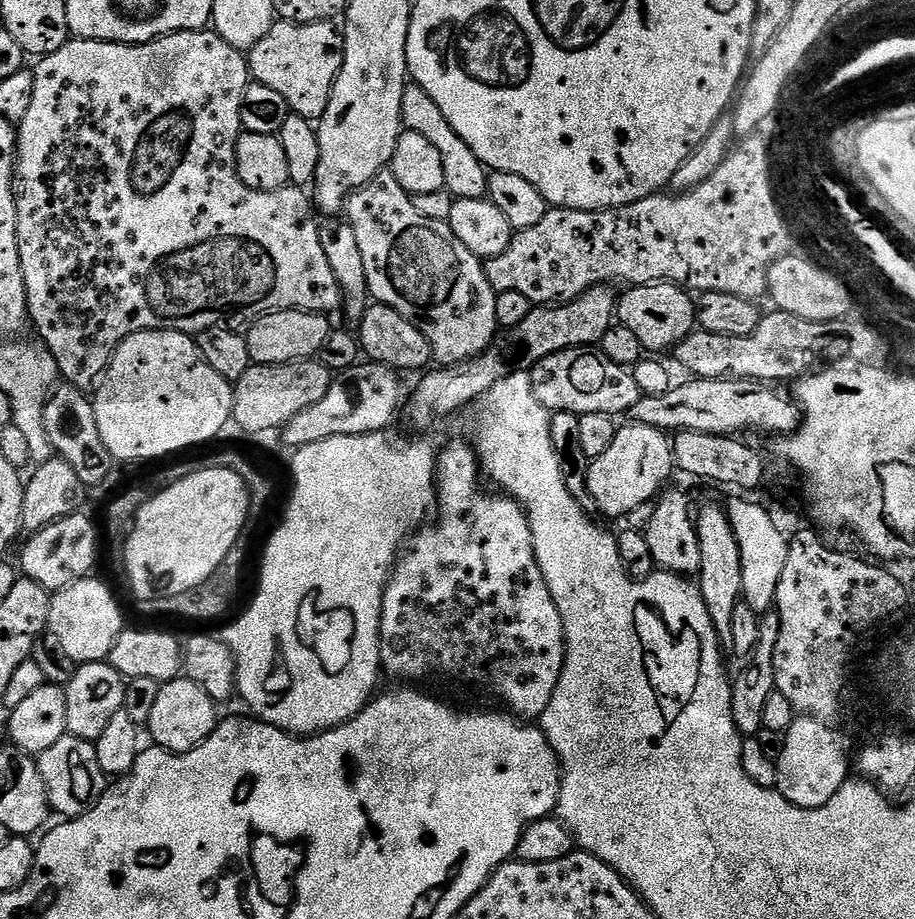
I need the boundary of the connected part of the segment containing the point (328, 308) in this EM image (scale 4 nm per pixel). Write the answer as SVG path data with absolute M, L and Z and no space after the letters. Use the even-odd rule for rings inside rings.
M201 30L199 32L171 32L169 36L160 36L157 40L151 40L149 44L115 44L105 40L78 40L69 38L66 43L54 54L43 57L40 64L34 68L34 99L30 101L30 110L26 118L18 125L16 133L16 178L12 182L12 193L16 199L16 237L18 238L18 256L22 266L22 278L26 282L26 298L28 299L28 319L31 327L36 327L40 335L39 343L54 358L58 366L60 376L63 377L71 387L88 390L93 387L108 371L108 363L118 350L118 346L130 334L138 334L146 330L174 330L175 332L187 332L199 334L211 328L226 328L235 325L237 329L244 330L256 323L261 316L270 312L319 312L321 314L332 314L342 304L338 278L334 278L334 270L330 270L330 262L326 262L326 254L322 251L322 238L320 237L320 224L316 220L317 213L314 211L313 201L310 199L303 187L289 186L280 188L276 192L263 192L262 190L250 190L242 178L238 178L236 169L236 143L242 131L240 126L240 111L242 110L242 98L250 83L248 61L241 49L230 46L219 36L215 30Z

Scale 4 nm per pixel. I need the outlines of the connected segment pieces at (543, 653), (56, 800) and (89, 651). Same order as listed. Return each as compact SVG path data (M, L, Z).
M471 443L448 444L445 448L439 449L436 462L436 508L440 517L437 518L436 524L429 523L421 527L407 541L392 570L388 585L384 587L380 619L380 667L387 675L389 672L396 682L411 682L416 686L424 686L427 680L461 680L464 684L477 684L480 688L489 688L505 704L501 705L511 715L524 722L536 722L546 710L546 706L550 706L554 686L558 686L558 678L562 674L564 623L558 614L558 606L554 606L554 598L542 578L542 570L534 554L534 538L527 512L507 494L491 496L490 493L483 492L480 489L480 480L482 481L482 469Z
M66 734L50 750L39 753L38 763L42 782L48 791L51 811L60 818L75 818L86 814L102 798L106 787L106 777L102 766L98 766L96 745L91 740Z
M85 578L52 596L47 631L66 649L77 666L104 662L112 655L114 642L125 631L124 616L116 596L100 580Z

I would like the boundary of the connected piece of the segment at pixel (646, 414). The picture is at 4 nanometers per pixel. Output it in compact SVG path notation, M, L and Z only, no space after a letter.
M688 378L685 384L677 383L661 396L641 395L640 401L626 413L634 424L660 428L669 434L694 430L702 434L739 437L740 432L773 432L773 437L783 438L796 431L802 419L802 409L791 395L779 392L779 387L759 380L702 380Z

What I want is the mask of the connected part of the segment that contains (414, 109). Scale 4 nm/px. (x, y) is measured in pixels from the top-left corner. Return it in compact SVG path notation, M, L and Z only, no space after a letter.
M409 83L402 94L402 118L407 131L422 134L422 138L427 138L433 144L434 150L438 150L438 154L442 154L444 188L450 195L457 200L466 198L483 200L487 197L489 169L485 168L482 161L476 157L474 150L470 150L470 146L466 146L466 142L462 142L462 138L458 138L454 126L450 126L450 122L446 122L442 110L438 110L434 98L430 98L430 94L426 94L426 90L422 90L414 83Z

